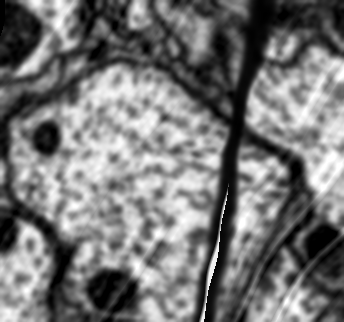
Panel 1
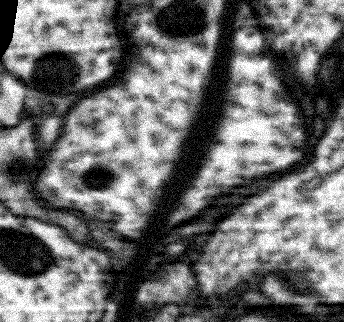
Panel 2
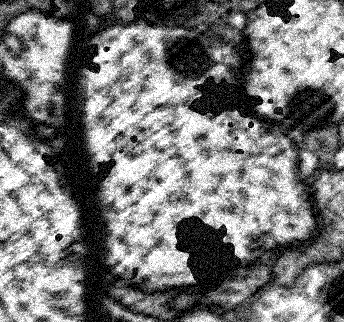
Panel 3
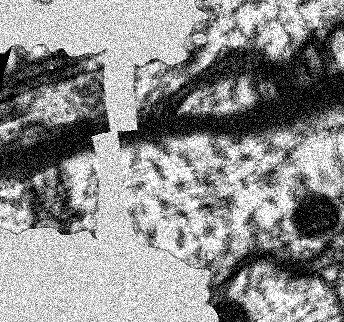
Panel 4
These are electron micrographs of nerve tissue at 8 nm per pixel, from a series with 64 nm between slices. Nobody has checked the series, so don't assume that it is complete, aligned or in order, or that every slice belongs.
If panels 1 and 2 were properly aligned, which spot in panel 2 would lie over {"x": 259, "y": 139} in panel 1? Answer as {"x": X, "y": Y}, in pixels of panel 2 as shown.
{"x": 263, "y": 180}

